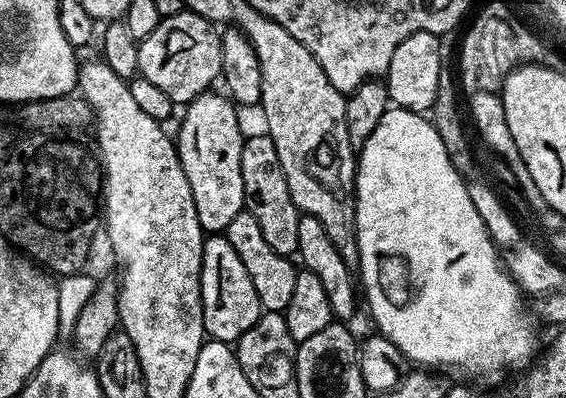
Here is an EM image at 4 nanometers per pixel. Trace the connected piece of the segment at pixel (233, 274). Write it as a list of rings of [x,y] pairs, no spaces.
[[[209,235],[203,247],[201,264],[201,302],[203,303],[203,323],[206,334],[215,341],[235,343],[243,331],[251,331],[262,315],[259,295],[255,295],[255,286],[243,259],[235,252],[235,247],[223,235]]]

